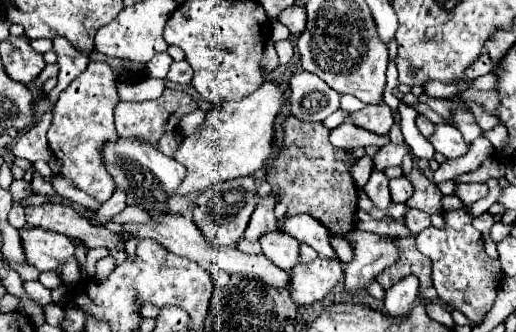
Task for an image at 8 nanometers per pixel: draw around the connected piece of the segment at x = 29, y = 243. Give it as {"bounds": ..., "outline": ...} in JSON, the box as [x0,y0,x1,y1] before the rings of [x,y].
{"bounds":[20,227,76,271],"outline":[[[32,227],[22,229],[20,237],[28,263],[38,271],[56,271],[64,265],[64,261],[74,257],[76,245],[66,235],[58,235],[42,227]]]}

